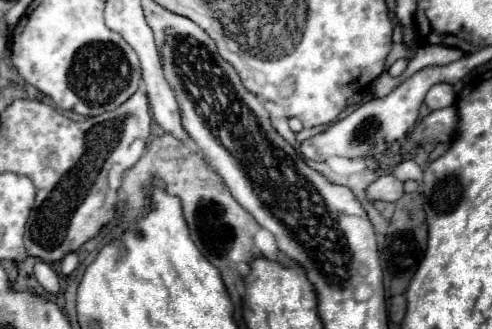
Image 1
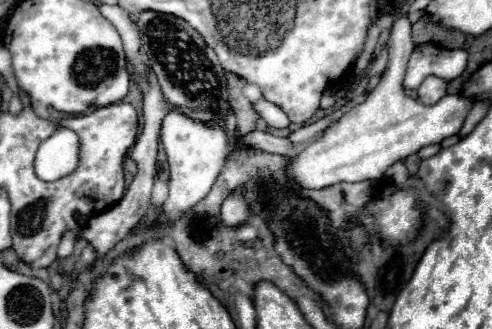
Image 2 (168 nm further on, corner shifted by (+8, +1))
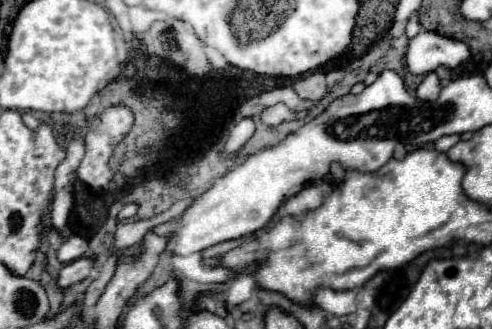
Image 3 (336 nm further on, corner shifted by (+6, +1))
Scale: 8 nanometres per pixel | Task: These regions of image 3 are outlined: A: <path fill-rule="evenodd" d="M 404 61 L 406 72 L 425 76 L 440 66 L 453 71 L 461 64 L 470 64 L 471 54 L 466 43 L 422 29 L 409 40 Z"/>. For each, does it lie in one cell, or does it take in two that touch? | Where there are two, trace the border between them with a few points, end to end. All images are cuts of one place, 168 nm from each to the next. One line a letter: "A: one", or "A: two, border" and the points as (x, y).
A: one

